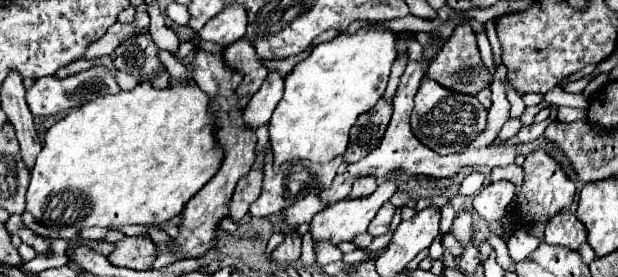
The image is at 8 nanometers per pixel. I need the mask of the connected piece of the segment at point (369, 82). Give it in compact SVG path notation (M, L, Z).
M365 25L357 33L343 31L335 39L317 45L307 59L295 65L295 69L285 79L285 95L279 101L277 109L273 111L273 117L269 123L275 169L279 169L281 164L297 157L296 150L304 153L303 159L321 164L329 163L333 157L339 157L345 153L349 143L349 131L357 123L357 117L361 113L367 113L385 93L391 65L397 59L395 41L397 41L397 33L393 33L391 29Z

